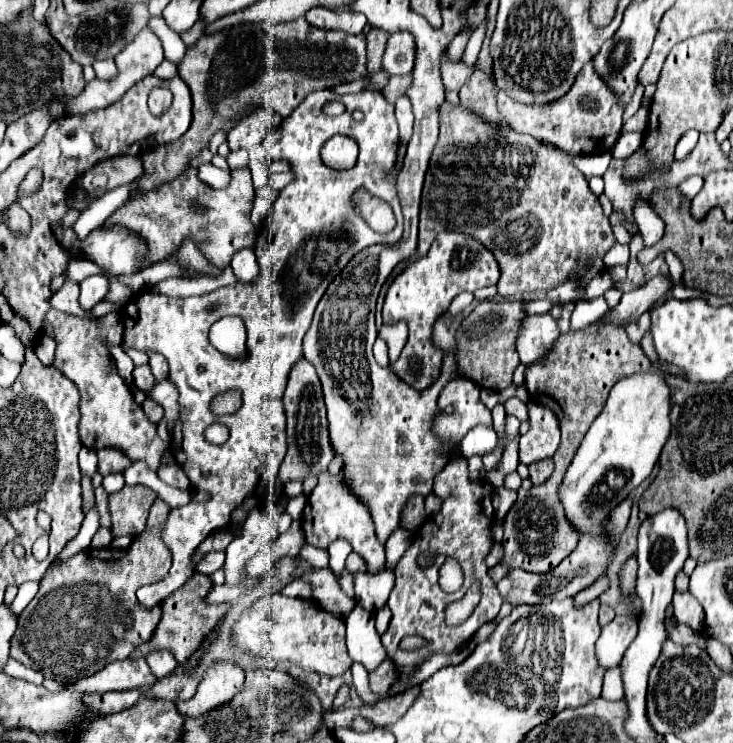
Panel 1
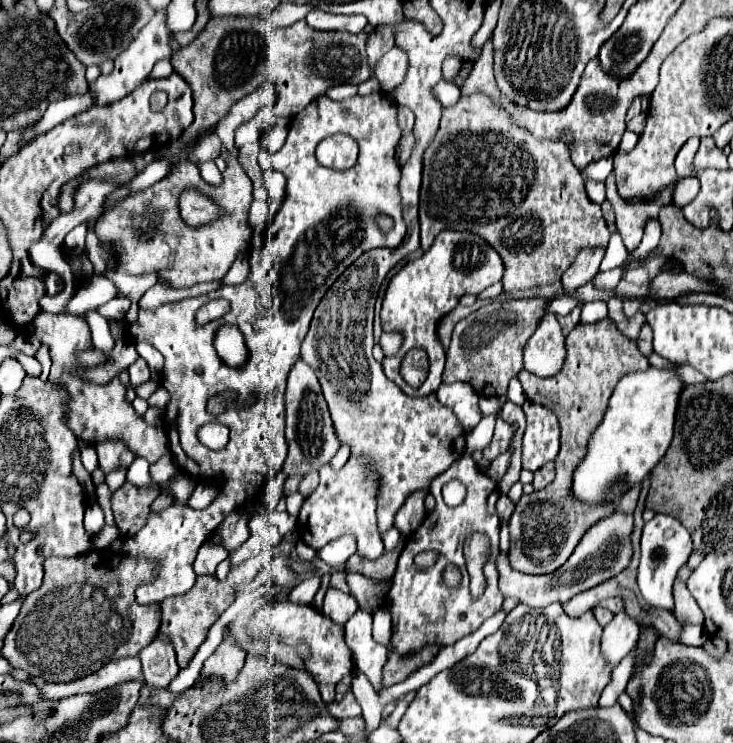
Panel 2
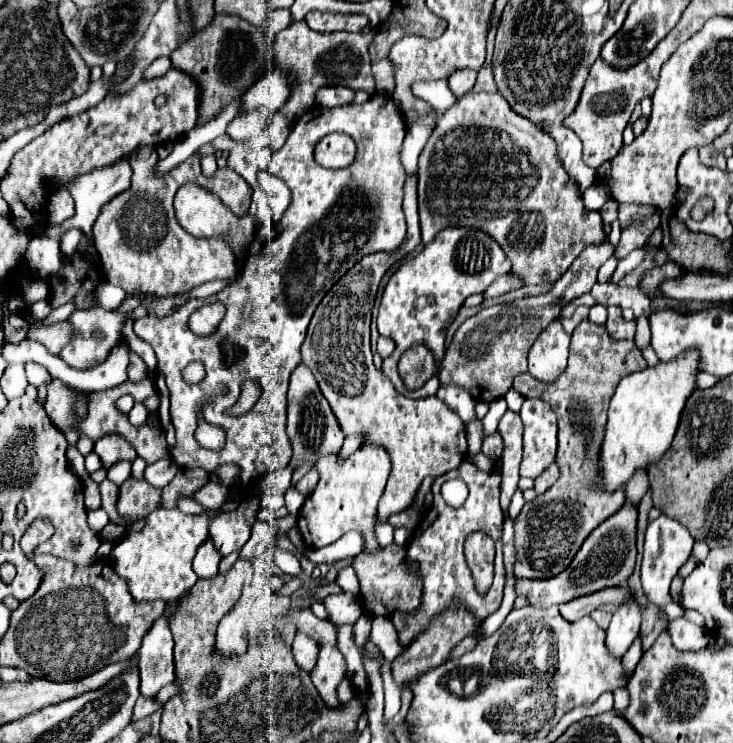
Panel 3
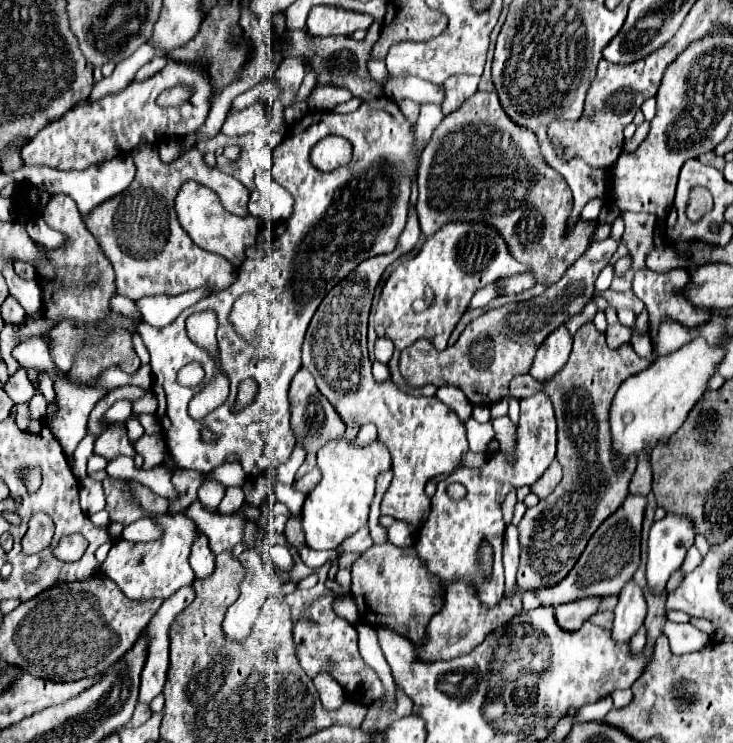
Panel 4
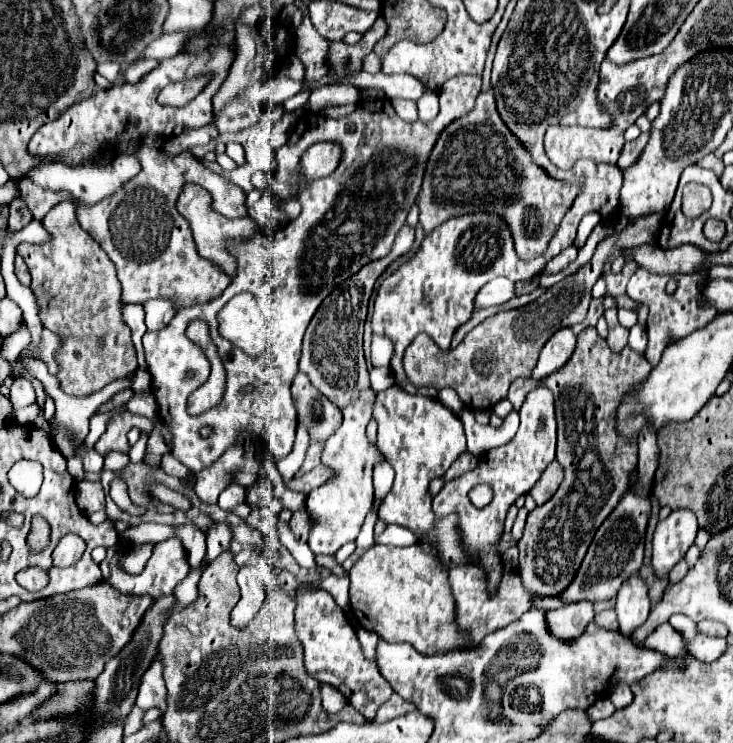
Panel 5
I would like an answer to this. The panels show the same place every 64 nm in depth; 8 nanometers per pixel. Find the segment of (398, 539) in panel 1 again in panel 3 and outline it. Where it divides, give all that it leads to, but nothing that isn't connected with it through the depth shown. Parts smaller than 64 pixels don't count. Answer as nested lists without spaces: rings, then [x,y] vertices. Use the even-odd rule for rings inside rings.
[[[376,516],[375,535],[380,547],[386,547],[394,542],[394,527],[388,523],[381,523]]]

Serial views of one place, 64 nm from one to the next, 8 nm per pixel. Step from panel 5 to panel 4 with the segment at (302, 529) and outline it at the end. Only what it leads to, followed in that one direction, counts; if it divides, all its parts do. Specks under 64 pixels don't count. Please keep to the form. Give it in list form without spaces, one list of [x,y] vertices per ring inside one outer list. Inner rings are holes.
[[[300,514],[298,516],[290,516],[284,534],[286,534],[290,546],[294,546],[294,548],[304,546],[304,530],[302,530],[302,516]]]

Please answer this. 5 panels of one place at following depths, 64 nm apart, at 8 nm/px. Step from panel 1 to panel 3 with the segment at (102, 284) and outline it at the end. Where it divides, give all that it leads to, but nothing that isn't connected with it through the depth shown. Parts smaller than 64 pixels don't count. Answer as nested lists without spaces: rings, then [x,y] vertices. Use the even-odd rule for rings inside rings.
[[[104,282],[104,286],[100,288],[100,306],[102,306],[102,308],[114,310],[114,308],[118,308],[124,300],[126,300],[124,290],[118,290],[118,286],[112,286],[110,282]],[[60,306],[60,308],[56,308],[56,310],[52,310],[42,322],[48,326],[48,324],[54,324],[54,322],[64,322],[70,314],[72,314],[74,310],[72,310],[72,306]]]

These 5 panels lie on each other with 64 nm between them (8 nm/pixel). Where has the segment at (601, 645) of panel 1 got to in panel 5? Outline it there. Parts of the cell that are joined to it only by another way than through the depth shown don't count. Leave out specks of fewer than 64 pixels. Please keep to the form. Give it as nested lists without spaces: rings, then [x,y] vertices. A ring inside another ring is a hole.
[[[632,574],[620,586],[616,598],[618,598],[616,614],[620,622],[620,634],[630,636],[632,630],[636,630],[648,618],[648,612],[650,612],[648,586],[638,574]]]

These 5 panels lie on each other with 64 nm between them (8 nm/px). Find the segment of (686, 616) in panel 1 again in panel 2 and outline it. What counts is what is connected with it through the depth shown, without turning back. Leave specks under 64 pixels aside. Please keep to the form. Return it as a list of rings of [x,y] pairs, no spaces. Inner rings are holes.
[[[676,580],[674,582],[674,616],[678,618],[678,622],[690,622],[690,624],[704,624],[704,616],[700,614],[700,608],[696,606],[696,602],[692,602],[692,596],[686,590],[686,584]]]

